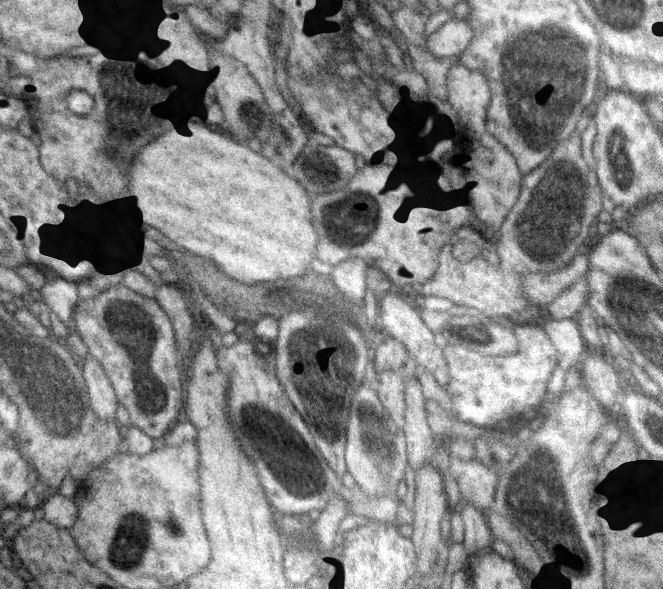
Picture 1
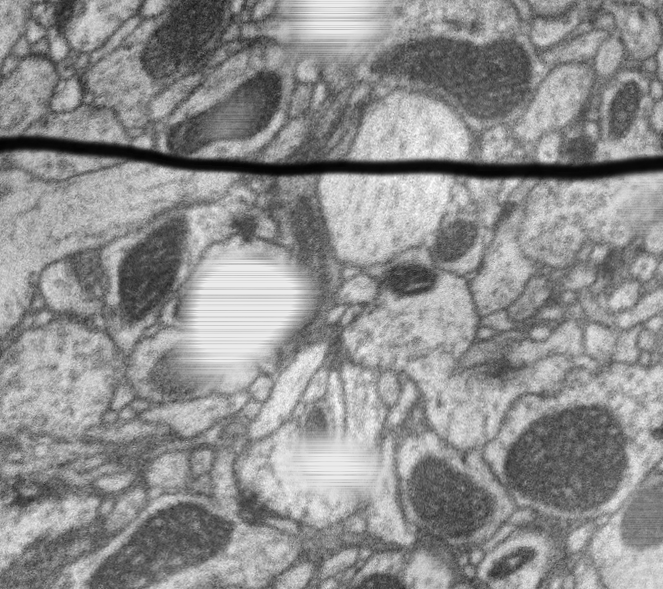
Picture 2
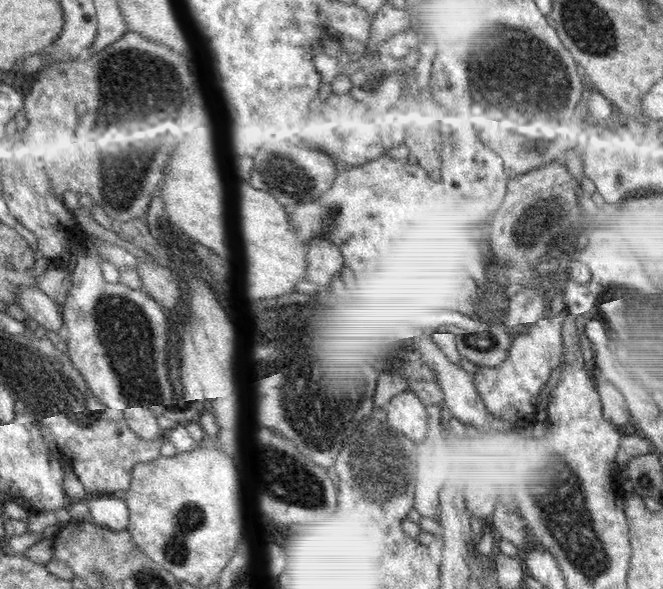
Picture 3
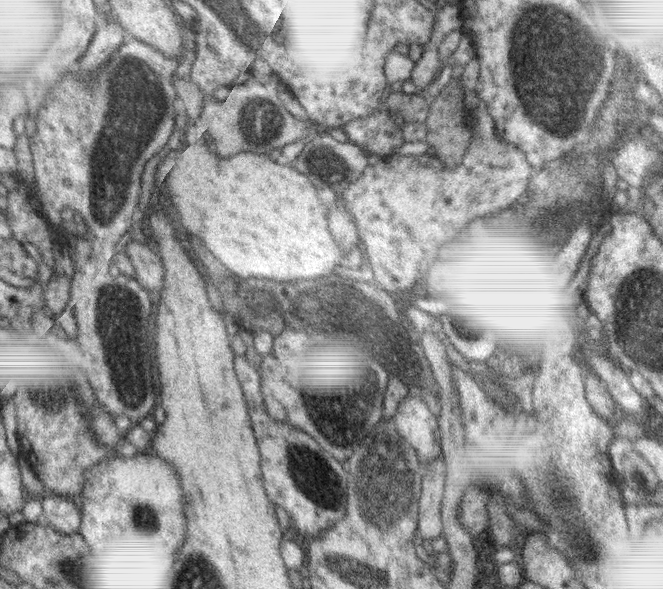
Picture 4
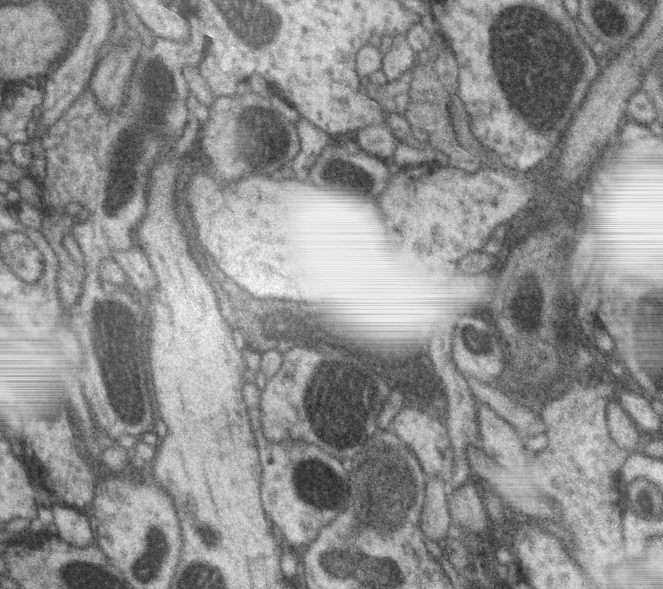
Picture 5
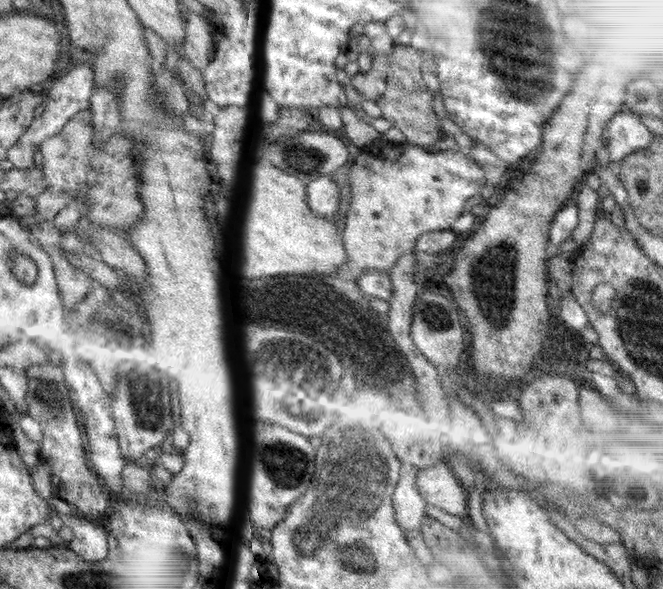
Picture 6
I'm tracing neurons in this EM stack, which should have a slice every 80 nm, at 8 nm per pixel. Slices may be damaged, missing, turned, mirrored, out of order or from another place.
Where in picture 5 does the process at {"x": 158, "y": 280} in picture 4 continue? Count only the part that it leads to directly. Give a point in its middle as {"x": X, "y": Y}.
{"x": 137, "y": 267}

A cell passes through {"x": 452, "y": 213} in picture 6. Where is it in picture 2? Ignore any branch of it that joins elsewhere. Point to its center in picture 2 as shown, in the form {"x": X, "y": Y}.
{"x": 410, "y": 323}

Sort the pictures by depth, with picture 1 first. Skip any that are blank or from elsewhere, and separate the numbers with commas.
1, 2, 3, 4, 5, 6

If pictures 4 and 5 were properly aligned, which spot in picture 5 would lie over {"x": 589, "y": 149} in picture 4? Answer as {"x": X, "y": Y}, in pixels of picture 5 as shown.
{"x": 569, "y": 154}

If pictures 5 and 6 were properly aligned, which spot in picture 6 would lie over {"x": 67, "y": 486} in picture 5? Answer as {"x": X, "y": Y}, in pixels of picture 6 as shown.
{"x": 80, "y": 496}

